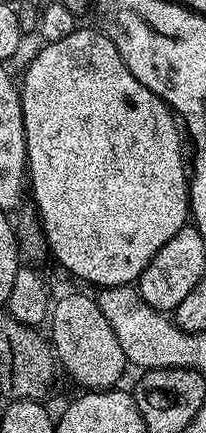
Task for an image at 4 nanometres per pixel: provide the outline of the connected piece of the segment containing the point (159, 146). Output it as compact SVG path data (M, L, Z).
M79 29L73 31L68 37L64 37L64 41L56 41L55 43L45 44L41 48L43 51L35 57L30 63L30 68L26 71L26 76L20 79L20 94L22 97L22 116L24 117L24 133L26 134L26 166L28 168L28 191L32 196L34 194L33 206L36 208L38 221L42 226L45 235L45 246L48 248L49 254L54 254L58 258L58 263L70 275L75 275L78 279L83 279L86 283L95 283L95 288L103 287L124 287L127 285L137 284L138 278L144 273L144 269L152 261L152 257L156 257L156 253L160 253L160 249L164 245L168 245L168 241L172 241L172 237L176 237L176 233L180 233L182 227L187 226L188 216L190 214L190 189L188 186L188 159L182 156L182 139L184 143L184 135L180 130L179 120L173 111L166 106L166 102L160 97L156 97L156 93L152 93L144 85L140 85L140 81L136 81L136 77L132 77L132 73L128 69L128 65L124 65L124 61L120 57L120 53L116 53L116 45L112 45L112 41L108 36L103 35L101 30L85 31Z

